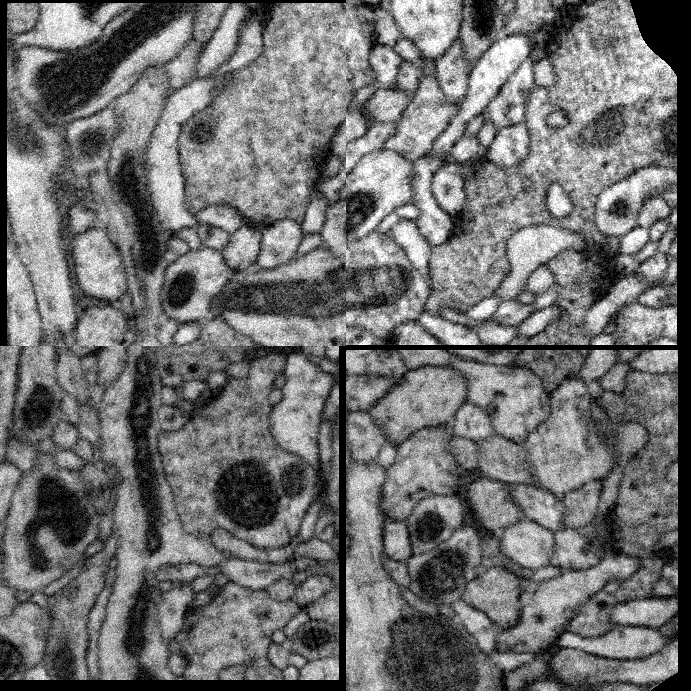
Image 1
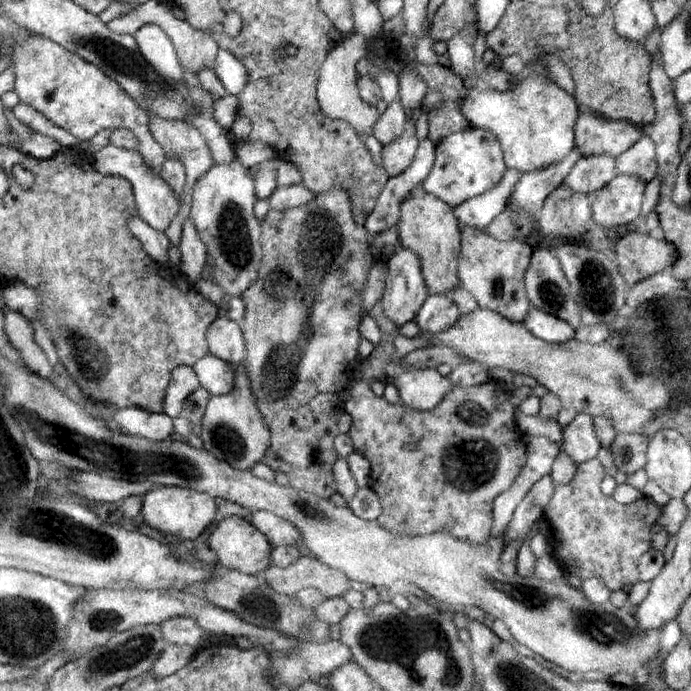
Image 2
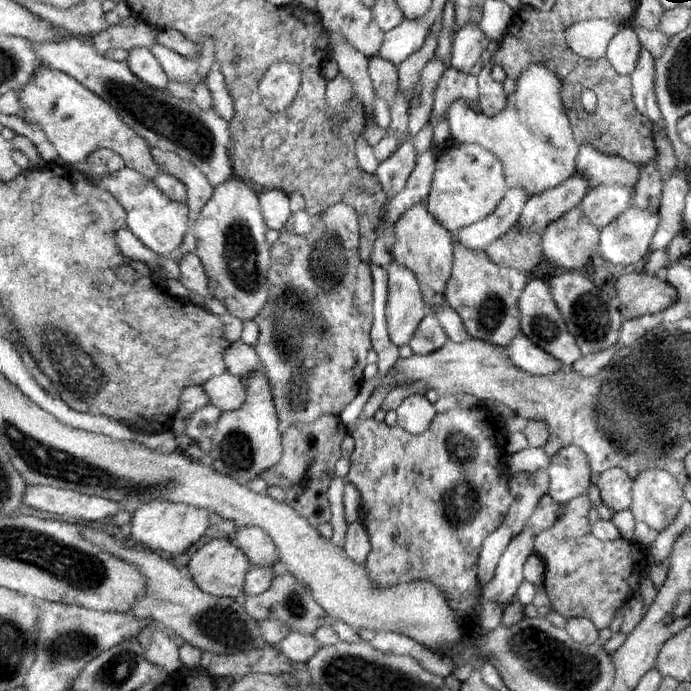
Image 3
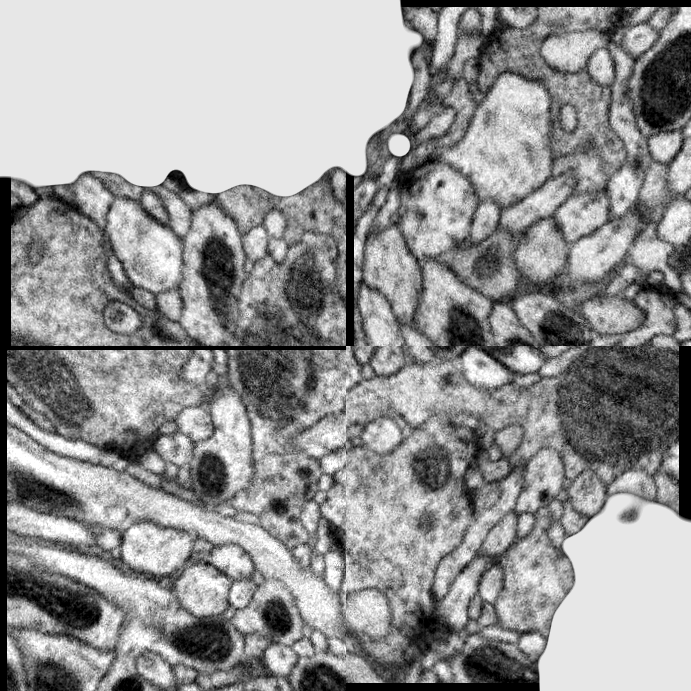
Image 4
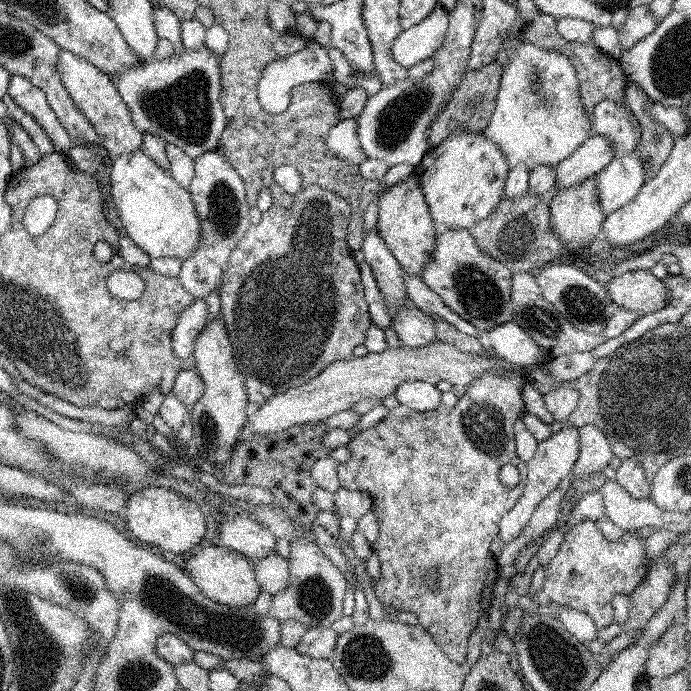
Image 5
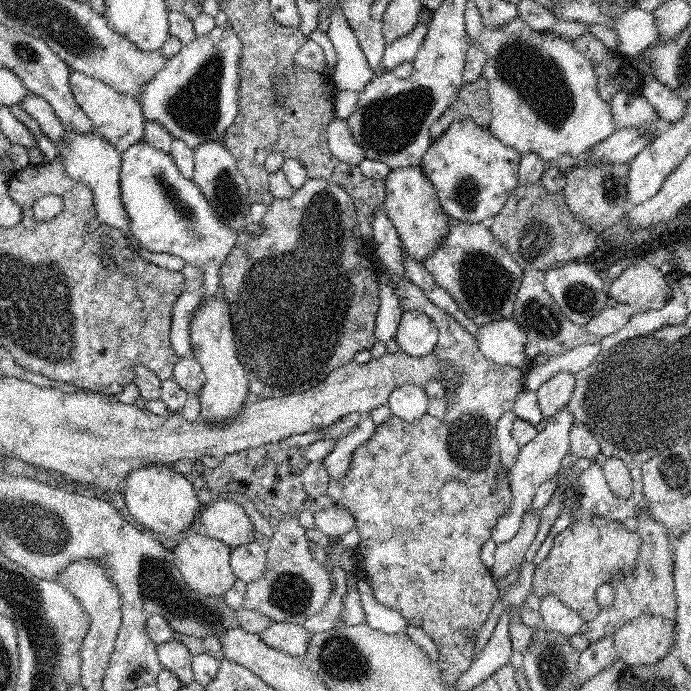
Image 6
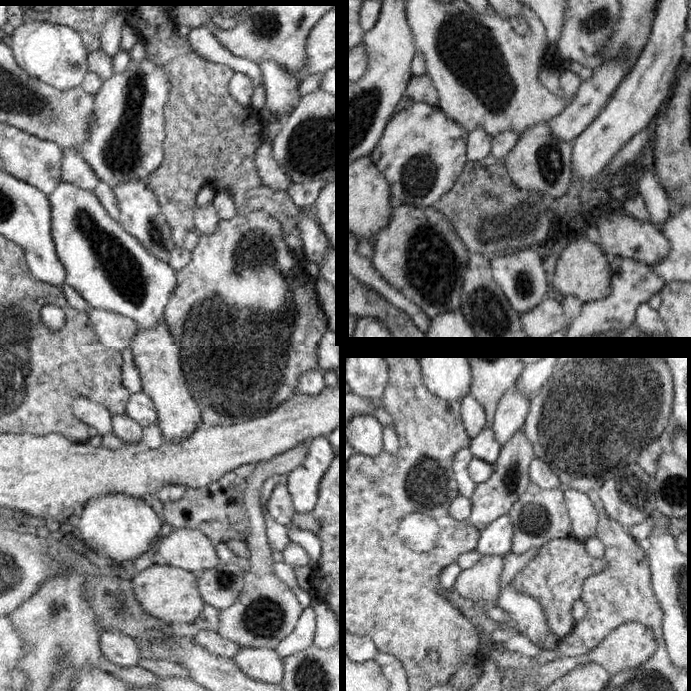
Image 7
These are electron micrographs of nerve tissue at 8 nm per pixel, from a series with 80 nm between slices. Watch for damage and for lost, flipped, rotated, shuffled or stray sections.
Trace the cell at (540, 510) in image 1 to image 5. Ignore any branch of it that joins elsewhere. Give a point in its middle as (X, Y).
(620, 184)

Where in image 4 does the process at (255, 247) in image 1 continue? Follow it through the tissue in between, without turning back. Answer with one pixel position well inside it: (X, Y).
(195, 422)

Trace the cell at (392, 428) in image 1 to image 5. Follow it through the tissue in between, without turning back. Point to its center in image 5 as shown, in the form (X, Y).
(405, 224)

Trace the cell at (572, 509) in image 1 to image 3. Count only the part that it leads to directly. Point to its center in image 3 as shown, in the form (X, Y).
(598, 169)

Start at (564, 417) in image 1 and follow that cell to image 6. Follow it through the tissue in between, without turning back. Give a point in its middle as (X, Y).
(544, 99)

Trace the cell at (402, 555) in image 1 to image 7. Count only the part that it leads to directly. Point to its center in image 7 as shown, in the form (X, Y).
(444, 369)

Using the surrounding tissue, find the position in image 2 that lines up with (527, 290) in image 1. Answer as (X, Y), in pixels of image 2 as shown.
(378, 114)

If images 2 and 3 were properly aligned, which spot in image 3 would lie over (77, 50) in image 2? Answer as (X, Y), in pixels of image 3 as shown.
(69, 77)

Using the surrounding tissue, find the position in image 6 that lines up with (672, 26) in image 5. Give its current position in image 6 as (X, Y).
(689, 29)

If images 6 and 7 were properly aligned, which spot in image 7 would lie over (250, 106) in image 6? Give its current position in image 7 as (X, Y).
(174, 148)

